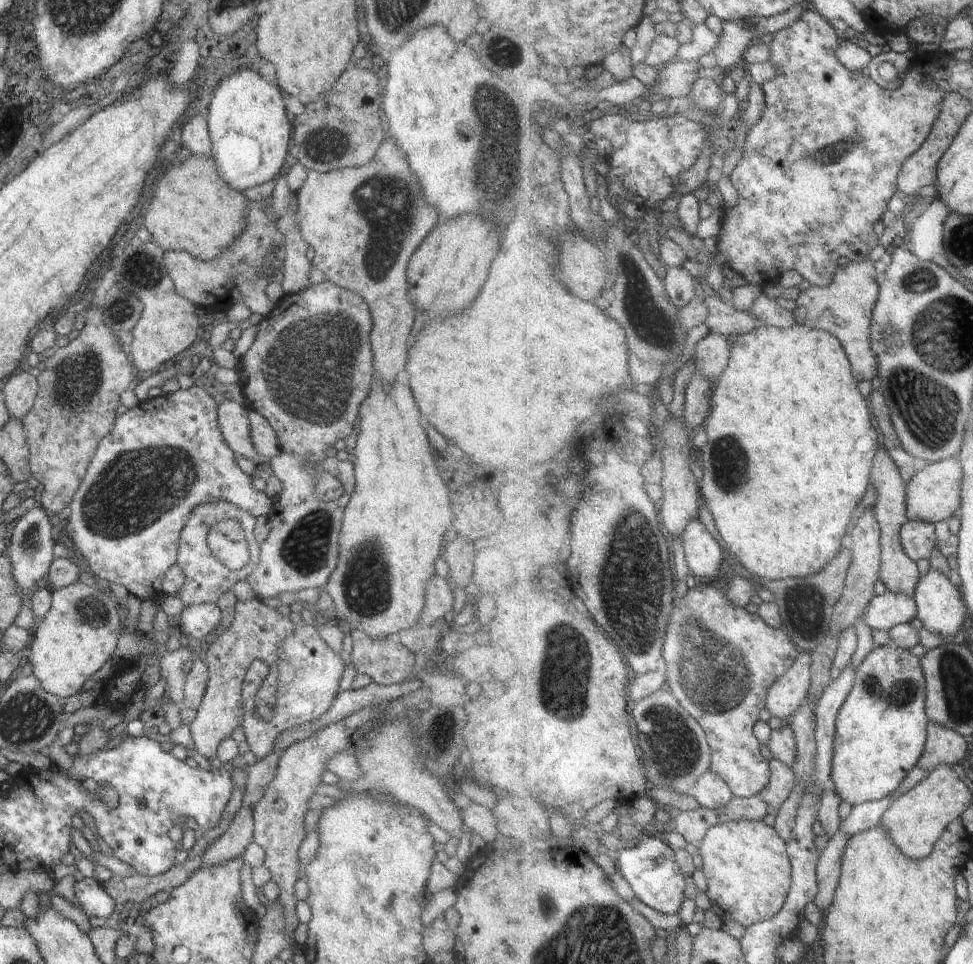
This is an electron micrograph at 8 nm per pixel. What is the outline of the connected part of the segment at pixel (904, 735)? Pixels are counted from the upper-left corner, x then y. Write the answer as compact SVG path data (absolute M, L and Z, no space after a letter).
M894 643L872 650L860 664L857 682L842 707L834 744L832 781L838 796L853 807L884 800L902 786L912 769L919 766L926 751L930 717L927 712L927 680L922 659Z

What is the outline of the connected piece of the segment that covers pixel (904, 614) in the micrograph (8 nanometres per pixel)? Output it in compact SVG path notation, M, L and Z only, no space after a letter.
M887 589L884 595L875 596L862 622L871 631L889 632L896 625L908 624L918 617L918 603L915 597L896 594Z

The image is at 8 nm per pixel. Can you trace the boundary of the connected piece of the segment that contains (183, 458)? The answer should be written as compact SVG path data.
M206 381L196 383L188 390L180 389L174 394L163 394L153 399L146 399L143 402L139 402L137 406L130 409L126 414L116 418L110 434L105 436L96 447L94 456L91 458L90 464L88 465L86 474L82 479L80 488L76 490L70 507L70 517L68 518L68 525L66 530L72 538L72 542L76 545L76 548L80 550L77 554L79 555L79 561L85 569L87 569L92 576L96 578L104 578L108 582L114 582L114 584L120 584L128 590L129 594L134 594L136 598L141 601L154 600L158 601L164 596L160 584L162 584L162 578L169 568L177 564L178 544L181 538L181 530L184 528L184 524L188 522L190 515L196 507L206 504L210 501L216 502L216 500L228 500L252 514L254 518L259 516L269 516L271 512L271 499L266 496L262 491L258 491L252 486L253 476L248 476L244 473L234 460L234 453L232 449L224 442L222 436L219 420L217 417L217 406L219 405L220 398L208 387Z

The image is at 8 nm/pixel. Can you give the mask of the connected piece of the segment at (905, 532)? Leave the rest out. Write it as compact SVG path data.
M911 520L903 526L901 533L904 550L914 562L928 560L934 547L938 546L935 524Z

